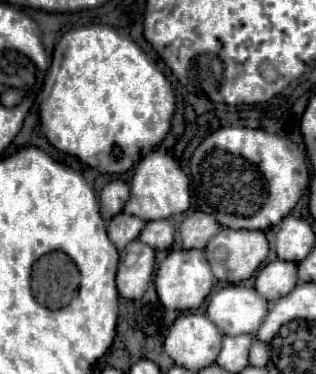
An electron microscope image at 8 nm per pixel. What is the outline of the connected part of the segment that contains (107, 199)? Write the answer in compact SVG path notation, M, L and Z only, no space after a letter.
M113 180L101 190L101 214L105 218L113 218L113 214L119 214L129 200L129 186L125 182Z

